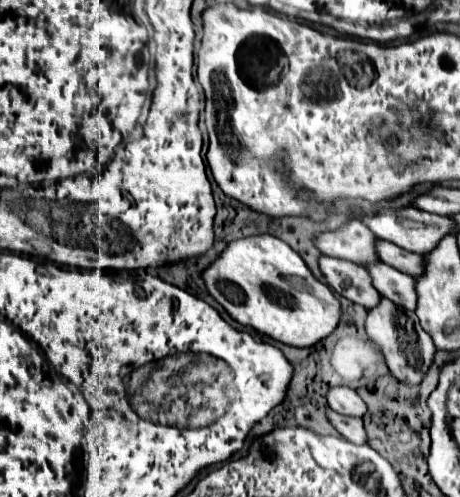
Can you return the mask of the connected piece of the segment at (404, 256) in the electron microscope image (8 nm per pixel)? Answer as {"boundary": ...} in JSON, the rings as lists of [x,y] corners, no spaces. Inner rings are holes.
{"boundary":[[[376,239],[374,241],[374,251],[376,255],[396,267],[398,271],[402,273],[408,273],[408,275],[420,275],[424,271],[424,259],[418,255],[418,253],[412,253],[412,251],[406,251],[390,241],[382,241],[382,239]]]}

